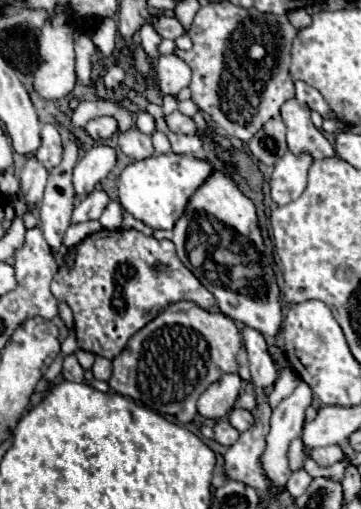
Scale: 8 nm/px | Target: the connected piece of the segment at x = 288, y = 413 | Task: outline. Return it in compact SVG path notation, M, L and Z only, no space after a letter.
M300 382L298 388L286 396L272 412L270 416L270 432L266 436L266 450L264 454L260 456L260 466L262 466L262 472L266 474L266 478L270 478L270 484L272 486L278 486L278 490L282 492L286 488L286 482L292 474L290 466L288 466L288 446L294 438L300 438L302 436L302 426L304 426L304 412L306 412L306 406L312 404L312 388L306 384L306 382Z

